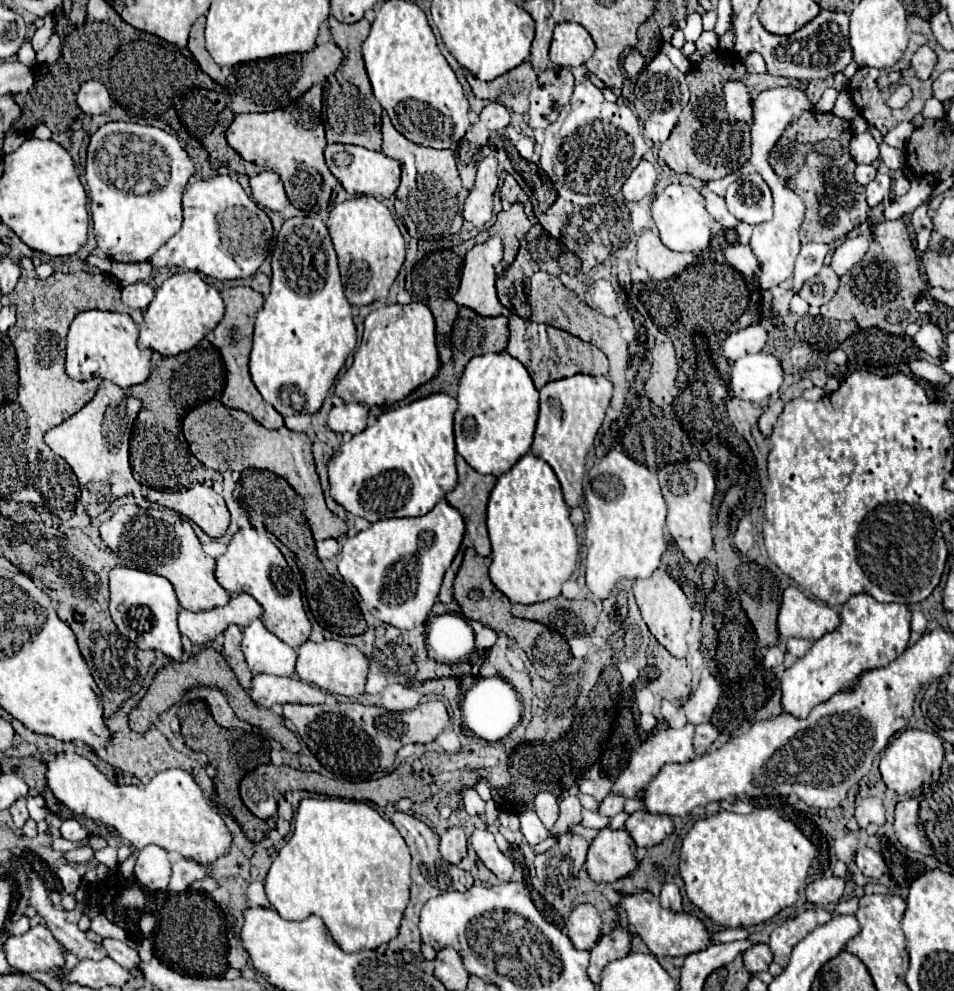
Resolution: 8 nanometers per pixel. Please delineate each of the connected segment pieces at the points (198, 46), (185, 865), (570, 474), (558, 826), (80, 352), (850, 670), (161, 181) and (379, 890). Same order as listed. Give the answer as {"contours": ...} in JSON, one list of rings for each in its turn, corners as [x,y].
{"contours":[[[[200,16],[194,26],[192,26],[192,32],[190,32],[190,40],[188,40],[188,50],[192,52],[192,56],[196,58],[196,62],[200,64],[200,68],[216,82],[222,80],[222,68],[212,60],[212,56],[208,54],[208,50],[204,48],[204,24],[206,24],[206,18]]],[[[176,860],[172,866],[172,878],[170,878],[170,890],[172,892],[184,892],[194,882],[204,880],[210,876],[210,868],[204,868],[202,864],[196,864],[192,860]]],[[[576,374],[556,382],[548,382],[540,388],[540,418],[534,432],[532,454],[550,464],[558,476],[564,492],[564,500],[570,508],[584,506],[582,478],[586,474],[586,454],[594,444],[596,432],[602,426],[604,412],[610,406],[612,382],[606,376]]],[[[568,796],[560,802],[560,816],[554,824],[554,828],[550,830],[552,836],[560,836],[564,832],[568,832],[572,826],[580,824],[580,812],[582,812],[582,806],[578,802],[578,796]]],[[[86,310],[80,312],[72,324],[66,338],[66,374],[74,380],[108,378],[120,388],[130,388],[142,384],[151,373],[151,350],[138,348],[138,326],[128,314]]],[[[856,594],[842,606],[840,618],[840,628],[824,634],[794,666],[786,668],[782,676],[782,712],[796,718],[808,716],[816,704],[830,700],[836,692],[850,692],[864,672],[888,666],[908,648],[910,610],[904,604],[880,604],[868,594]]],[[[108,122],[100,126],[88,144],[86,182],[90,190],[90,210],[98,250],[114,262],[146,262],[182,226],[182,192],[194,174],[194,162],[180,140],[162,128],[132,122]]],[[[306,798],[298,806],[296,824],[294,824],[294,832],[292,832],[290,840],[284,844],[284,848],[274,858],[274,862],[268,870],[266,894],[268,894],[268,900],[270,900],[272,908],[276,908],[276,912],[284,920],[304,920],[304,918],[316,914],[324,920],[326,928],[332,932],[332,938],[336,940],[336,944],[342,950],[346,950],[346,952],[358,952],[358,950],[366,950],[366,948],[372,950],[372,948],[378,948],[380,944],[390,942],[398,934],[400,918],[402,918],[402,914],[408,906],[408,896],[410,896],[410,852],[408,852],[408,846],[404,844],[404,838],[394,828],[394,824],[390,820],[384,820],[370,804],[354,802],[354,800],[342,800],[342,798]]]]}

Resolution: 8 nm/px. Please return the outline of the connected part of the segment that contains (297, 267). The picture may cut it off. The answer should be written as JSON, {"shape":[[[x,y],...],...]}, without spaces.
{"shape":[[[290,218],[282,224],[272,252],[272,288],[256,316],[254,346],[250,352],[250,376],[262,394],[282,416],[296,412],[318,412],[346,358],[356,348],[356,326],[338,272],[336,252],[328,228],[318,218]]]}

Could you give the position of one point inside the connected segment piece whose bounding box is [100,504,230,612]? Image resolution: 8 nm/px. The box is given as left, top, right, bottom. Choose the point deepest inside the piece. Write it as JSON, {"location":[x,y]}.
{"location":[156,539]}

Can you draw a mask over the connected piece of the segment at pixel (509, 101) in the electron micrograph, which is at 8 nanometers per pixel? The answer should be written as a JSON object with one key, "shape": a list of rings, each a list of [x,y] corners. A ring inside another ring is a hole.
{"shape":[[[524,62],[516,66],[512,72],[506,72],[504,76],[498,76],[492,82],[480,82],[468,76],[468,84],[472,86],[472,92],[476,98],[500,102],[518,114],[526,114],[528,112],[528,92],[536,78],[538,76],[532,70],[532,66]]]}

